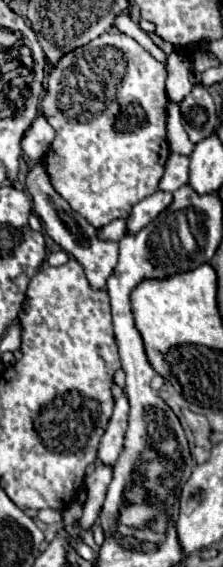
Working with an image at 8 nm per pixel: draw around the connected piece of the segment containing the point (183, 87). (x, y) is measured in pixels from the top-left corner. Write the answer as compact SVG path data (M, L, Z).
M172 51L168 55L166 67L168 67L166 95L170 97L172 103L180 105L182 99L192 91L192 83L190 83L190 61L182 53Z

